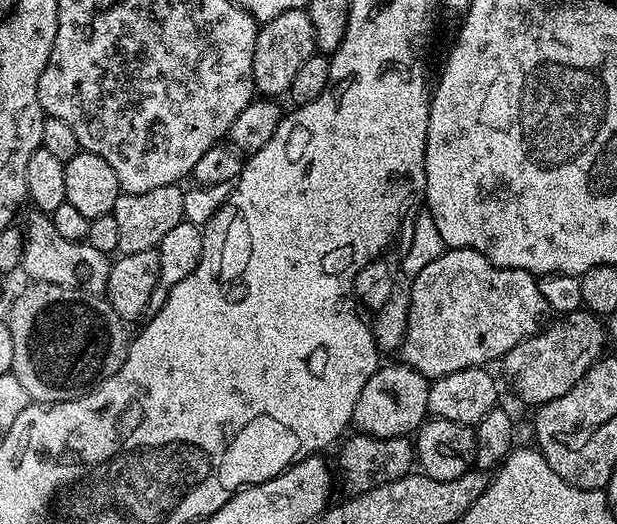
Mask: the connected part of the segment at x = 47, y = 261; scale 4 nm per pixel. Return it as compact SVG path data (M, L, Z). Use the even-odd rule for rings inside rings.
M34 212L29 226L24 226L25 246L19 264L20 272L25 272L30 282L58 285L68 289L78 289L84 293L104 294L109 278L111 264L110 254L95 251L88 240L72 241L63 239L59 231L55 231L52 216Z

